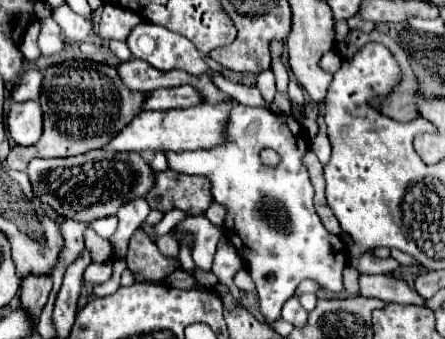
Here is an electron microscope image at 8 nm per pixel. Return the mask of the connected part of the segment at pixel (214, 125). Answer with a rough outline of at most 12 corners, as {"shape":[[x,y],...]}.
{"shape":[[229,104],[139,112],[105,150],[187,152],[221,142]]}

